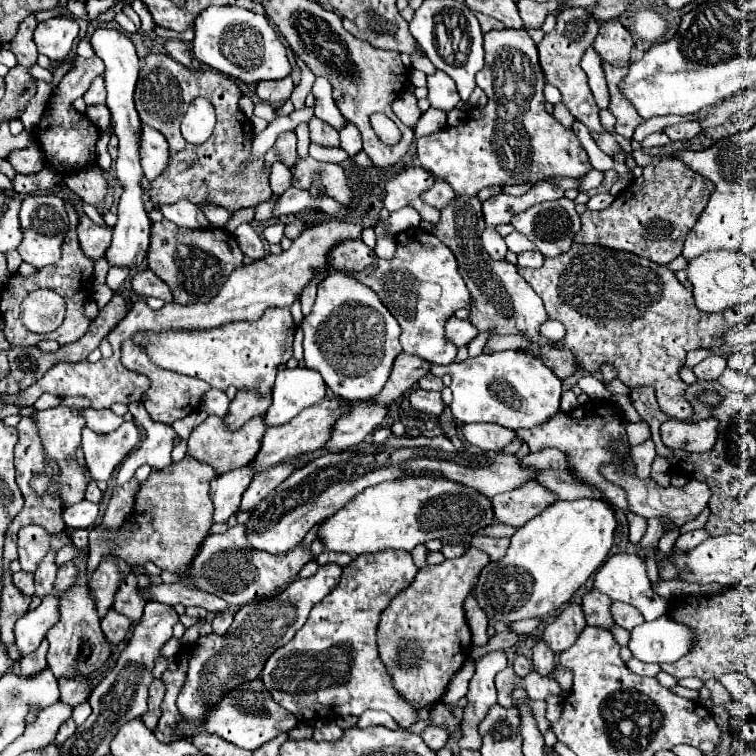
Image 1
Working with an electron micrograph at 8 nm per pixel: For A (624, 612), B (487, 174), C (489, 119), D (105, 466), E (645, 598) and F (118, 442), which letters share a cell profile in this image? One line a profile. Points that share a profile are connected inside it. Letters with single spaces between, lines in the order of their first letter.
A
B C
D F
E

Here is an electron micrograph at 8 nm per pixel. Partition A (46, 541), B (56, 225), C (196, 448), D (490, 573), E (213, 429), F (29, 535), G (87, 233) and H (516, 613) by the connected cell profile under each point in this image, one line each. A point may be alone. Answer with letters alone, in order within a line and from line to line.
A F
B
C E
D H
G

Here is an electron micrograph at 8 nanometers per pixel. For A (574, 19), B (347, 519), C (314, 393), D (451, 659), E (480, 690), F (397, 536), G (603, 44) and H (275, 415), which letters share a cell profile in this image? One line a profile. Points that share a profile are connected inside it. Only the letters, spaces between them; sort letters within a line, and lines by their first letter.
A
B F
C H
D
E
G

